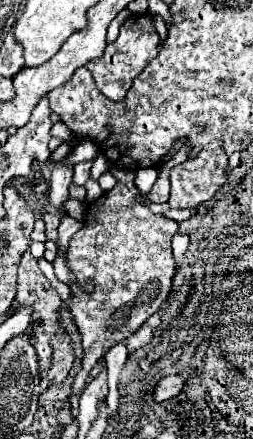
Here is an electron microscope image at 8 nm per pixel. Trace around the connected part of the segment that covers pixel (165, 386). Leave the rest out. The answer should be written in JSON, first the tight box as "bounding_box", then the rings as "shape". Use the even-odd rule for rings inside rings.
{"bounding_box":[153,376,185,402],"shape":[[[165,376],[165,378],[161,378],[153,388],[153,400],[163,402],[163,400],[173,398],[175,394],[181,392],[183,384],[185,384],[185,378],[181,378],[181,376]]]}

